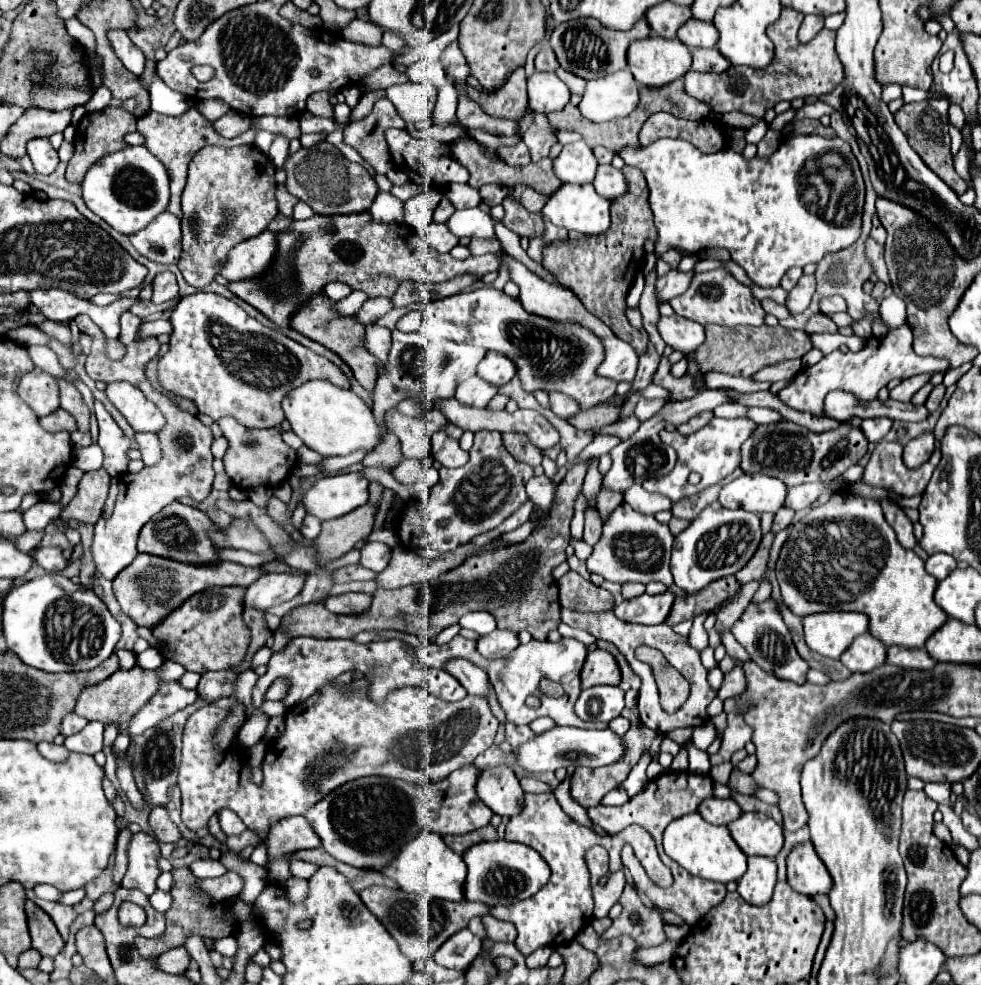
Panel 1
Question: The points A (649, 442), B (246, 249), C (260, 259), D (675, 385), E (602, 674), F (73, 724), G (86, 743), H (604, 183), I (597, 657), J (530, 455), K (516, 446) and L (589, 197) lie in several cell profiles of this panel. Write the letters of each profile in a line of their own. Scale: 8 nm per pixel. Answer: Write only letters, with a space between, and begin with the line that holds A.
A
B C
D
E I
F
G
H
J K
L

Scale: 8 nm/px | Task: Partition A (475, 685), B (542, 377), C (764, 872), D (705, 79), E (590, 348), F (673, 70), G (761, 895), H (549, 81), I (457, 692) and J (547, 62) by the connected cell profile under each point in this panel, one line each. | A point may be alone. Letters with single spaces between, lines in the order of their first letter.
A
B E
C G
D
F
H
I
J

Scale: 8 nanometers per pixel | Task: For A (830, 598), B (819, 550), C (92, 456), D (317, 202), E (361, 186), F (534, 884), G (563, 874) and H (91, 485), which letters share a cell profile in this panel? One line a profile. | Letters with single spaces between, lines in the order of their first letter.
A B
C
D E
F
G
H

